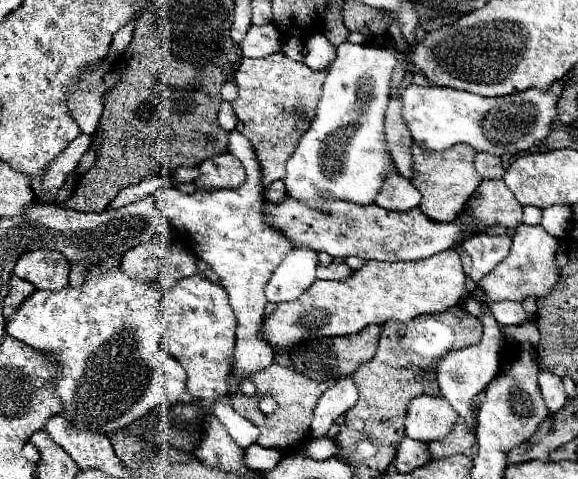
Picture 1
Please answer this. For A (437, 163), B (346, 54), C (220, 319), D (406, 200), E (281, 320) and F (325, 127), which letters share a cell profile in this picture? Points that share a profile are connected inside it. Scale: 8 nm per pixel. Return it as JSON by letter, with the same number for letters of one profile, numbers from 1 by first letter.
{"A":1,"B":2,"C":3,"D":4,"E":5,"F":2}

